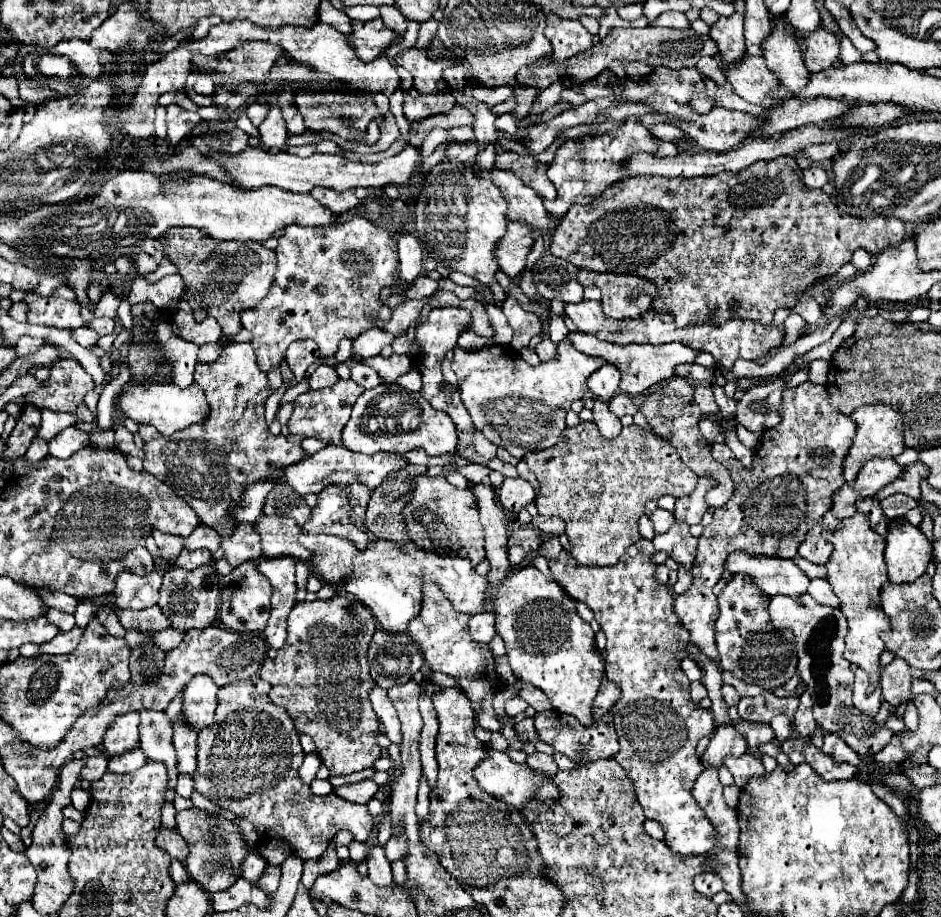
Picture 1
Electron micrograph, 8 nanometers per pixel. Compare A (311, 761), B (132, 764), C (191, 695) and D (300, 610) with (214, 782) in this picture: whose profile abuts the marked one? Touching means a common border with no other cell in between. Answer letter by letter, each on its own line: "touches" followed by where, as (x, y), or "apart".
A: touches (298, 772)
B: apart
C: touches (214, 711)
D: touches (285, 711)

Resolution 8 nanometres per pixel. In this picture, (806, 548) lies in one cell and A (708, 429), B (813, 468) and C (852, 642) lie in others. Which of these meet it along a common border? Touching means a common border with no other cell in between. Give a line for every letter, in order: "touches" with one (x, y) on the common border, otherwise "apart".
A: apart
B: touches (806, 531)
C: touches (826, 540)

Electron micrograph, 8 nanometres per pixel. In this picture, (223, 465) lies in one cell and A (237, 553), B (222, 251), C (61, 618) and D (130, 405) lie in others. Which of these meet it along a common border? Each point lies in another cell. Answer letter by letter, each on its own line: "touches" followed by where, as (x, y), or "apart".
A: touches (232, 533)
B: touches (217, 356)
C: apart
D: touches (190, 425)

